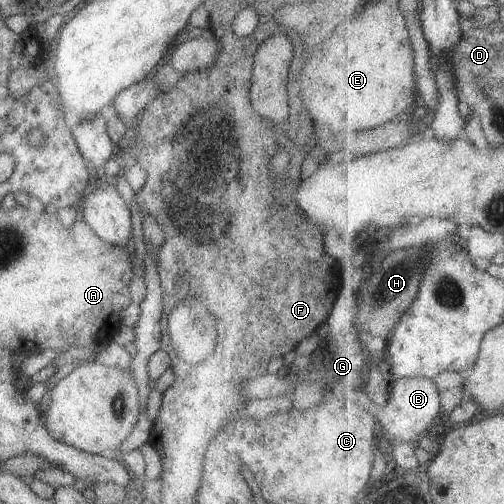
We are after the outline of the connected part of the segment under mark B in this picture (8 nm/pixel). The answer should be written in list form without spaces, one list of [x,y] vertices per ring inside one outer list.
[[[403,377],[392,384],[389,404],[385,407],[378,405],[371,399],[365,399],[365,407],[369,409],[383,424],[386,437],[395,438],[397,443],[409,443],[417,446],[423,434],[431,430],[433,420],[442,411],[442,398],[438,384],[432,378]]]

